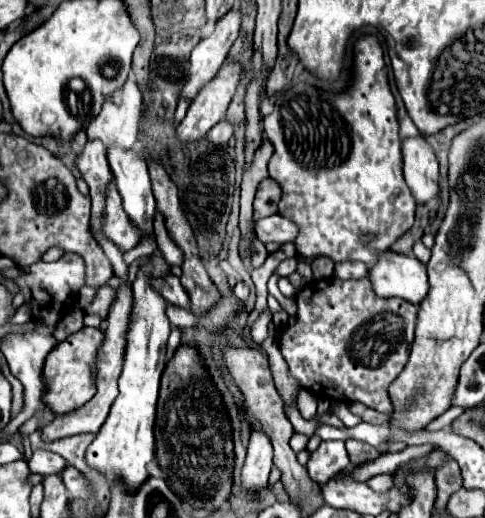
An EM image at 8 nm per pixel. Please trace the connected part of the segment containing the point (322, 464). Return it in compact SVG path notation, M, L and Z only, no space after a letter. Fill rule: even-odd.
M333 440L333 442L321 442L319 448L309 456L307 472L311 480L323 486L327 480L335 478L341 470L349 466L351 466L351 460L345 450L345 442Z

